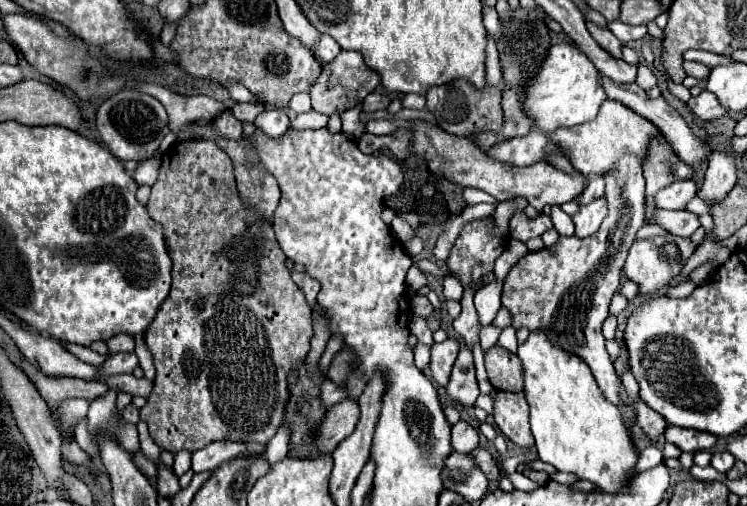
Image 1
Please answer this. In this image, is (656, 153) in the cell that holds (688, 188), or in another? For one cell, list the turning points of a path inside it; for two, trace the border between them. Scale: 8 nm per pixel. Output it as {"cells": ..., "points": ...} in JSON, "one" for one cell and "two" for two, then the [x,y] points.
{"cells":"two","points":[[657,210],[655,198],[657,198],[657,194],[664,187],[679,180],[692,179]]}

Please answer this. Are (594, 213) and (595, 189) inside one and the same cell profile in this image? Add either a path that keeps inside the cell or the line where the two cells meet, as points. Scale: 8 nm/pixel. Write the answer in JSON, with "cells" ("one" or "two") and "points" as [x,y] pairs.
{"cells":"two","points":[[579,207],[589,205],[590,203],[596,201],[596,199],[601,199],[604,196]]}

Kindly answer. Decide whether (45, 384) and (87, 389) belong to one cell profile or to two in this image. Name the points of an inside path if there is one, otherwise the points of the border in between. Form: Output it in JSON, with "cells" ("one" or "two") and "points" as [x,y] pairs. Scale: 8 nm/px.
{"cells":"one","points":[[66,387]]}

